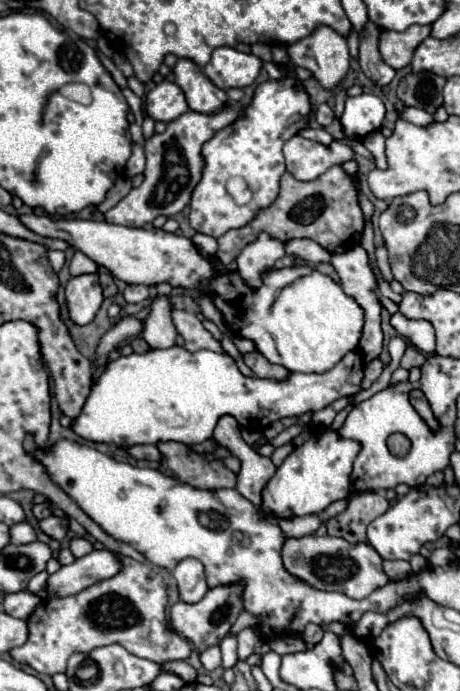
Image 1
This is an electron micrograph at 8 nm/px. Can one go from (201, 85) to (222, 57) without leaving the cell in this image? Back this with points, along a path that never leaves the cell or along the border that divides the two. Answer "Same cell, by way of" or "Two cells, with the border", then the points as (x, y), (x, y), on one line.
Two cells, with the border (202, 69), (205, 76), (217, 88), (226, 91)

